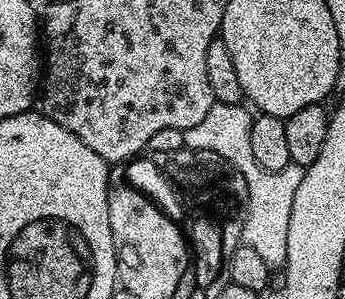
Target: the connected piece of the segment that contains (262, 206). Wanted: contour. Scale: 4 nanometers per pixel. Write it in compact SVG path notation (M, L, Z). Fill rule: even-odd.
M214 103L197 125L184 132L186 147L199 153L219 155L238 172L241 182L246 182L246 215L242 219L241 242L253 249L264 260L264 265L282 269L288 257L288 221L292 217L292 201L296 201L296 189L300 189L302 177L298 173L268 173L256 165L250 140L252 115L244 108L242 105Z

